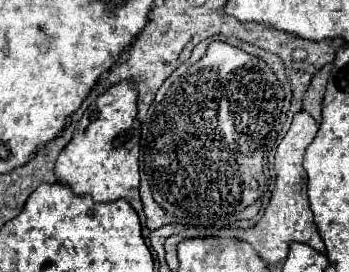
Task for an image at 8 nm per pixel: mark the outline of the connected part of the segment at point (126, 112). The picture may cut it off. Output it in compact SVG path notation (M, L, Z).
M120 81L108 87L80 117L72 141L58 155L54 173L60 183L68 185L74 195L90 195L94 201L108 203L126 199L138 215L142 215L142 203L138 195L138 141L140 121L136 119L138 89L134 81Z

